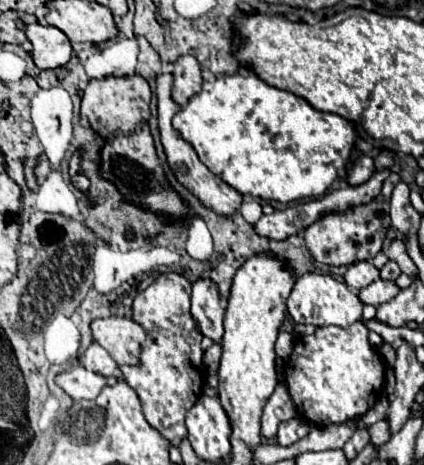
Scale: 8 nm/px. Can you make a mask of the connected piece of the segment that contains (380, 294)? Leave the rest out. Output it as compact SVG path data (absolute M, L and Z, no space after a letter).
M375 280L371 282L367 288L363 288L359 292L359 300L363 304L371 304L371 306L379 306L379 304L385 304L389 300L393 300L397 294L401 292L401 288L395 284L395 282L389 282L389 280Z

